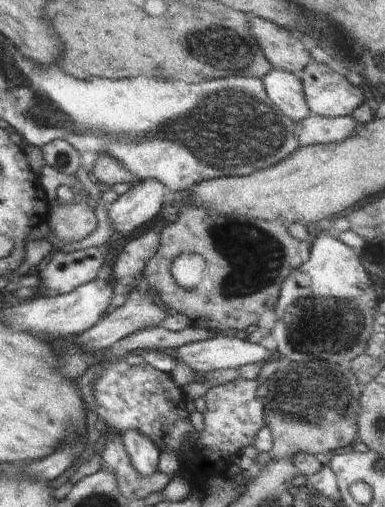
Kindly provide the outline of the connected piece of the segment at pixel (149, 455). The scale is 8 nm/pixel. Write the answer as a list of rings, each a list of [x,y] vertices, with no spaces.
[[[127,430],[127,432],[123,432],[123,446],[127,450],[127,456],[129,456],[133,468],[143,478],[158,472],[157,464],[161,448],[151,438],[139,434],[137,430]]]

